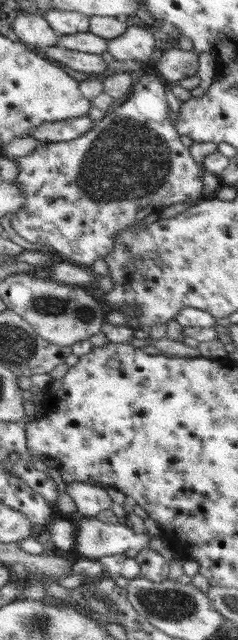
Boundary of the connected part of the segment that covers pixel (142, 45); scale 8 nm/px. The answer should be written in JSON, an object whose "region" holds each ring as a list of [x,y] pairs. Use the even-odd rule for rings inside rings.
{"region":[[[131,22],[127,32],[116,39],[109,40],[109,50],[116,60],[125,62],[127,60],[139,62],[151,62],[151,56],[155,54],[155,36],[139,28],[137,24]]]}

